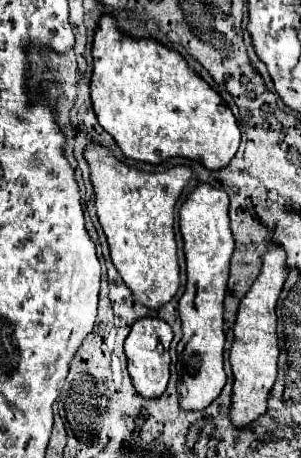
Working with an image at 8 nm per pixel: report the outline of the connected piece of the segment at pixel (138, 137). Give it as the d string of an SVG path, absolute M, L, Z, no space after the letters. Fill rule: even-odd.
M102 17L94 35L92 57L94 71L90 95L94 113L102 129L114 137L126 157L150 165L164 163L172 157L184 157L202 163L210 171L218 171L232 161L240 145L240 129L234 113L202 77L190 71L188 63L176 51L156 43L154 39L134 41L116 29L112 17Z

